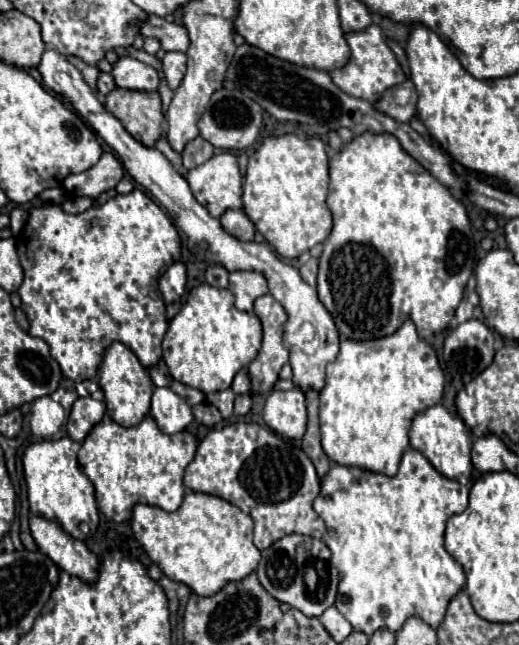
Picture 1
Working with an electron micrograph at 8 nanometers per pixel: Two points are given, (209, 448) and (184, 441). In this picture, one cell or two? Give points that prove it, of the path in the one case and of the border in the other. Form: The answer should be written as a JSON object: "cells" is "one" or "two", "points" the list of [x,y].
{"cells":"two","points":[[186,491],[184,485],[184,475],[186,472],[186,467],[188,467],[188,465],[194,460],[200,442]]}

